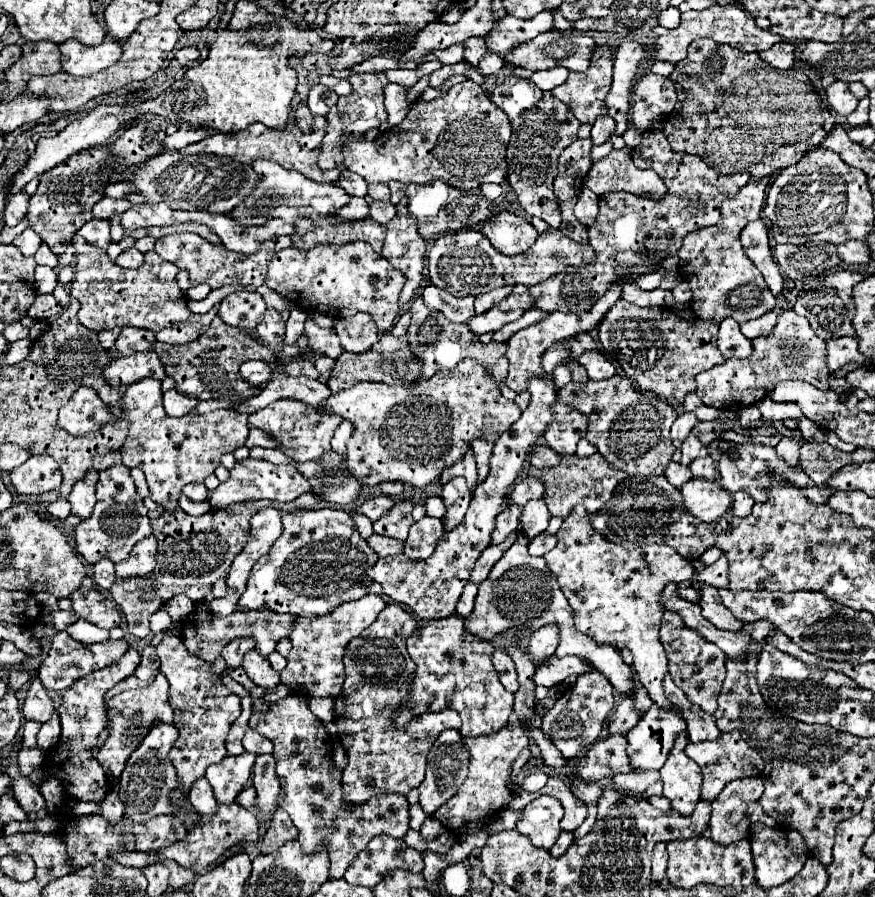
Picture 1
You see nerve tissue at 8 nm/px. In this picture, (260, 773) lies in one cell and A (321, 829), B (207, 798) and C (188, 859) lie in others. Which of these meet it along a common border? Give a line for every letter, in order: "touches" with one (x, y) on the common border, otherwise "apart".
A: touches (278, 779)
B: apart
C: touches (256, 816)

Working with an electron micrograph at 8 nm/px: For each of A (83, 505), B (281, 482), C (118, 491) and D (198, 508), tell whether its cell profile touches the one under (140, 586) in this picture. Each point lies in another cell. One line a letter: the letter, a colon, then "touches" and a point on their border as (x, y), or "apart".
A: apart
B: touches (248, 501)
C: touches (151, 527)
D: touches (193, 515)

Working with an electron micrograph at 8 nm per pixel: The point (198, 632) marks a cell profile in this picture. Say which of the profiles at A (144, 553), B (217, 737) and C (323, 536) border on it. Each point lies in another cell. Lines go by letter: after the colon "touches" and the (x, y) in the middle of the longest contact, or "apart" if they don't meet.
A: apart
B: touches (194, 653)
C: touches (267, 608)

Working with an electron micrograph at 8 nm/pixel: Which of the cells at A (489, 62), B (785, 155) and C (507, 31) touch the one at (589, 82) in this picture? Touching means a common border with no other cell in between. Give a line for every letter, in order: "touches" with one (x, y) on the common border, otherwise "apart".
A: apart
B: apart
C: apart

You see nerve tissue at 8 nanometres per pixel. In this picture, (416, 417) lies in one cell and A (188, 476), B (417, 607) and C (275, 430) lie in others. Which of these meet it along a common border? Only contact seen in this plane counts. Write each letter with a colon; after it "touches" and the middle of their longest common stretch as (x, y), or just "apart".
A: apart
B: touches (509, 428)
C: touches (329, 413)

